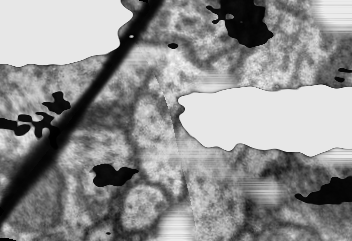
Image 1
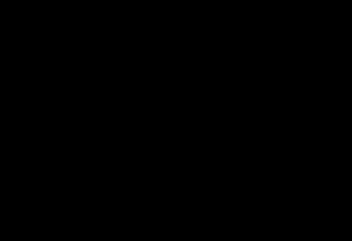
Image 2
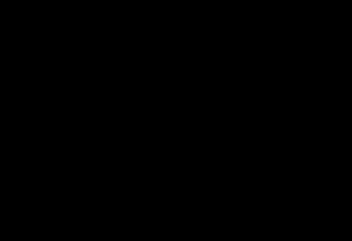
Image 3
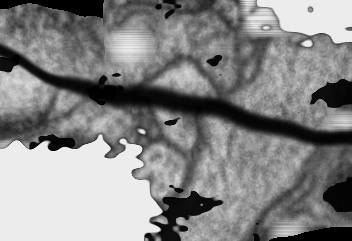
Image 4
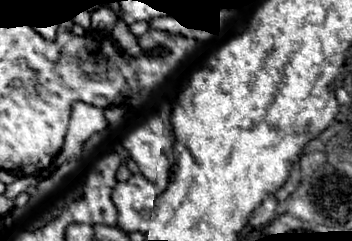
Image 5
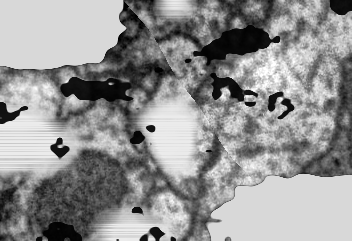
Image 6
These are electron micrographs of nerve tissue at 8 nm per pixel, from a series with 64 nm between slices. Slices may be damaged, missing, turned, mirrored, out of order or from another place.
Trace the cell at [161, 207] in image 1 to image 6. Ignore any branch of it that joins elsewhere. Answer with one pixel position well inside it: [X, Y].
[168, 215]

